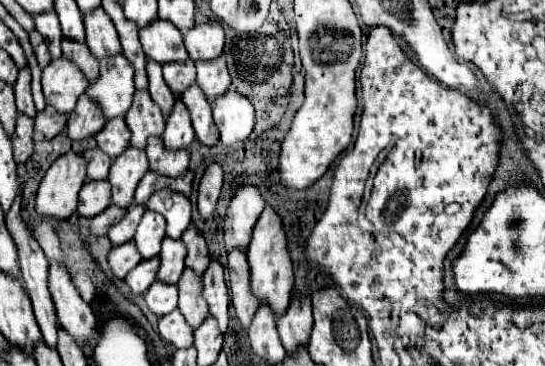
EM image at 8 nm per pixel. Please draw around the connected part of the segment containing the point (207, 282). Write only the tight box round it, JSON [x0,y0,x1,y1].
[204,260,230,332]

